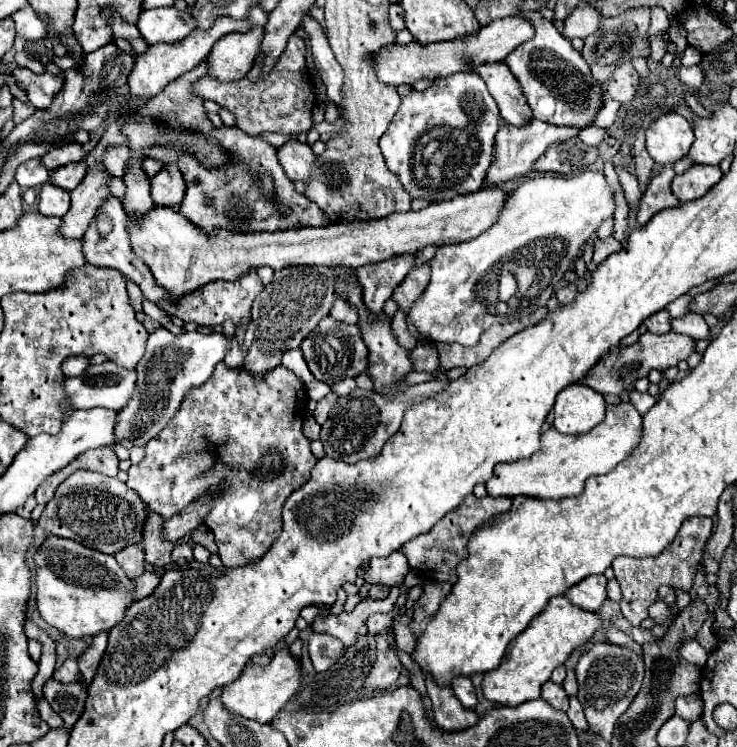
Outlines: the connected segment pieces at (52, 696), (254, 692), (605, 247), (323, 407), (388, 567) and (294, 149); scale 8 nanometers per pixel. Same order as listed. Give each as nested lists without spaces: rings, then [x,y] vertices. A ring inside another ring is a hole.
[[[49,679],[43,687],[43,695],[51,709],[65,721],[65,725],[71,729],[77,719],[81,717],[85,709],[85,699],[87,691],[83,689],[81,683],[59,683],[55,679]]]
[[[283,647],[273,655],[269,665],[265,667],[253,665],[253,663],[247,665],[239,679],[223,687],[221,701],[235,715],[241,715],[259,723],[271,723],[271,719],[299,691],[299,685],[301,685],[301,661],[291,655],[289,647]]]
[[[595,239],[593,249],[595,249],[593,263],[595,263],[595,265],[599,265],[599,263],[603,263],[611,253],[621,251],[621,249],[623,249],[623,245],[621,245],[619,241],[615,241],[615,239]]]
[[[329,393],[325,399],[317,401],[317,409],[313,411],[313,415],[315,415],[315,421],[317,421],[319,425],[327,421],[327,417],[329,417],[329,411],[331,411],[331,409],[333,409],[333,405],[337,403],[337,399],[339,399],[339,395],[335,395],[335,393]]]
[[[401,551],[391,553],[389,557],[373,557],[369,561],[369,567],[363,571],[365,583],[371,585],[397,585],[405,579],[409,571],[409,563],[405,561],[405,555]]]
[[[289,141],[279,149],[279,163],[293,181],[307,183],[311,179],[311,171],[317,163],[317,157],[309,145]]]

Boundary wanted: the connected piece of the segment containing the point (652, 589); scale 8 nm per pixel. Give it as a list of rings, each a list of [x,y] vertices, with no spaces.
[[[689,517],[683,521],[677,541],[669,545],[661,555],[657,557],[645,557],[645,559],[633,559],[633,557],[617,557],[613,561],[613,571],[615,579],[621,585],[623,599],[621,599],[621,611],[625,619],[631,625],[641,625],[643,619],[647,619],[647,609],[657,601],[657,589],[661,585],[671,585],[681,591],[691,591],[695,573],[701,565],[701,555],[703,555],[703,545],[711,537],[713,523],[709,517]]]

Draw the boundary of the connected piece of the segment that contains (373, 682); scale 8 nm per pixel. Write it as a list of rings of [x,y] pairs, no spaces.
[[[381,631],[379,635],[375,635],[377,641],[377,661],[373,665],[373,671],[369,673],[367,681],[365,681],[365,689],[367,691],[377,691],[377,689],[387,689],[391,687],[401,671],[401,663],[397,653],[389,647],[389,633]]]

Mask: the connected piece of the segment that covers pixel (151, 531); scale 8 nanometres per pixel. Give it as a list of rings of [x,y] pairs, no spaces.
[[[147,511],[147,521],[143,525],[143,549],[147,553],[147,563],[155,567],[165,567],[171,563],[171,551],[179,541],[171,543],[163,537],[163,517],[155,511]]]

